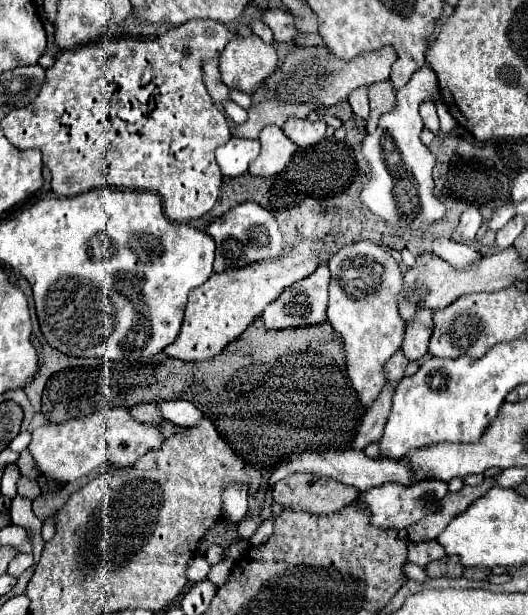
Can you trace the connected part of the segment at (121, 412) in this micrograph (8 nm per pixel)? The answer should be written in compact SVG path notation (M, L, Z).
M109 408L85 418L69 420L65 424L49 424L45 428L33 430L29 452L41 476L57 484L75 484L87 482L89 478L95 478L97 474L103 474L111 468L133 466L137 458L149 450L159 450L163 442L165 434L161 428L133 420L125 408Z

